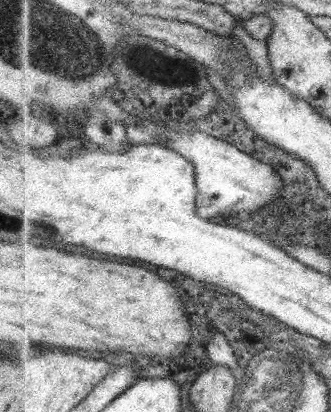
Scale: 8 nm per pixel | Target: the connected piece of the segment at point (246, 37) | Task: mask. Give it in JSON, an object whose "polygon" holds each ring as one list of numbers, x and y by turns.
{"polygon":[[235,16,239,27,235,29,233,38,239,39,241,43,247,47,248,58,251,58,253,65,257,69,258,77,267,81,270,85,276,85,278,80,274,74,274,69,269,59,269,44,266,40,254,39,243,26,243,22,239,17]]}

